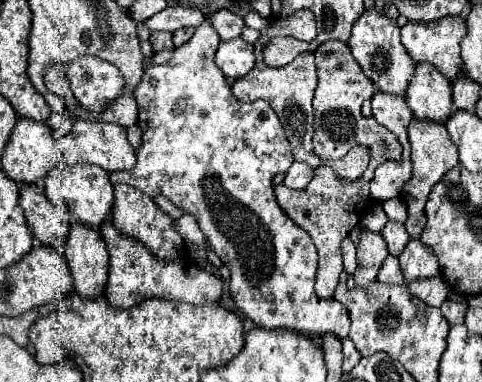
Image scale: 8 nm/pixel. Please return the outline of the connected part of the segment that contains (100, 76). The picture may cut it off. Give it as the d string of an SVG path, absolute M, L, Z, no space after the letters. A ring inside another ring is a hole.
M92 55L68 63L68 81L74 97L90 111L102 111L124 87L118 69Z

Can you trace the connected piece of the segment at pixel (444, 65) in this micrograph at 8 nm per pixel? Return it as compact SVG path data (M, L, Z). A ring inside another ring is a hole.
M444 17L440 21L408 21L402 27L402 45L406 47L408 55L414 61L428 61L432 63L444 77L454 81L462 71L460 59L460 39L466 35L466 25L462 17Z

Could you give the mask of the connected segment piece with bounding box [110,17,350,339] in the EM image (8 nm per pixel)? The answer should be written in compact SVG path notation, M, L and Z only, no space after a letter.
M206 17L206 21L202 25L196 27L192 39L188 43L184 43L182 47L176 49L176 53L172 55L172 59L164 65L152 65L150 69L144 71L142 75L142 81L136 85L134 89L134 97L136 97L136 103L138 103L138 127L142 129L142 147L136 151L136 167L130 169L130 171L116 171L110 175L110 181L112 185L116 183L128 183L140 191L144 191L146 195L154 197L156 193L162 193L166 195L178 209L182 209L184 213L190 213L198 219L200 223L200 229L204 231L206 239L210 241L212 249L216 251L216 255L222 259L222 263L230 269L230 275L232 275L232 281L230 281L230 295L232 299L236 301L238 309L242 313L246 313L256 325L264 327L264 329L280 329L280 327L286 327L286 329L296 329L296 331L302 331L302 333L332 333L340 339L348 337L348 331L350 331L350 313L348 309L336 301L336 299L322 299L314 293L314 273L316 273L316 249L314 249L314 243L312 239L308 237L308 233L304 229L300 229L278 205L276 197L274 197L274 185L272 185L272 179L276 173L280 171L288 171L290 165L294 163L294 157L292 157L292 151L290 151L290 143L286 139L286 133L276 117L276 113L272 111L272 107L268 107L266 101L252 101L252 103L242 103L238 101L232 91L230 91L230 85L226 83L226 77L220 73L220 69L214 65L214 53L218 49L218 43L220 43L220 37L216 33L216 29L212 27L212 21Z

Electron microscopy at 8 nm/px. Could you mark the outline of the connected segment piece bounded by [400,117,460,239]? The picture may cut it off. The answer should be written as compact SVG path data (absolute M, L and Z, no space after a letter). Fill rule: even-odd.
M414 117L410 127L408 127L408 137L410 137L410 145L412 145L412 177L408 179L408 183L402 187L402 201L408 207L408 219L406 219L406 231L412 239L420 237L424 225L426 225L426 213L424 213L424 205L428 199L430 189L444 177L446 171L454 169L458 161L458 149L456 145L450 141L446 125L444 123L434 123L428 119L418 119Z

